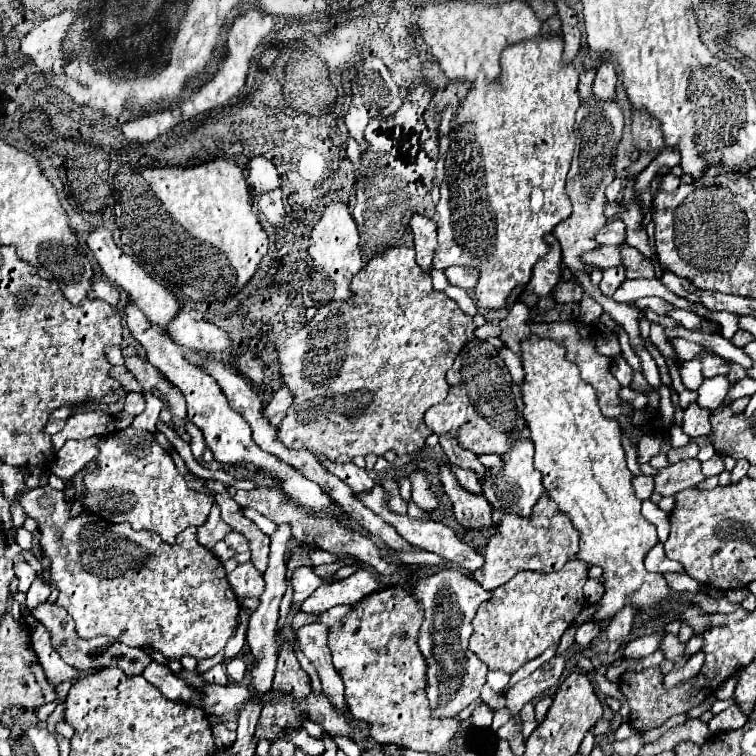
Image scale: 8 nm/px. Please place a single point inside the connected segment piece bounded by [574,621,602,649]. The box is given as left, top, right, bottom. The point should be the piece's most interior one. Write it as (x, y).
(588, 631)

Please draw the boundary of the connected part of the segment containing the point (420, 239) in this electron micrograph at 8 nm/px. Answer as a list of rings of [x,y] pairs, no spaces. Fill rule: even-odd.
[[[414,215],[410,221],[410,229],[414,233],[416,261],[424,271],[432,271],[432,255],[436,249],[436,223],[428,217]]]

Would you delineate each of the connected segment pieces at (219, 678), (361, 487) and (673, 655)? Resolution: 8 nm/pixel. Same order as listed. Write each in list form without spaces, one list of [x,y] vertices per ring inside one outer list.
[[[216,665],[216,667],[212,667],[208,673],[204,673],[202,675],[204,679],[214,679],[216,683],[220,683],[220,685],[228,685],[228,675],[226,675],[226,669],[224,669],[224,665]]]
[[[322,457],[320,461],[324,461],[322,467],[324,467],[326,471],[334,473],[336,477],[340,477],[354,493],[364,493],[364,491],[370,491],[370,489],[374,487],[374,479],[366,473],[366,469],[360,469],[360,467],[356,467],[354,463],[336,465],[336,463],[332,463],[332,461],[324,459],[324,457]]]
[[[666,635],[664,641],[662,641],[662,645],[660,645],[660,649],[662,649],[664,655],[666,655],[666,659],[672,659],[672,661],[676,663],[676,667],[684,665],[686,659],[688,659],[688,657],[684,657],[684,647],[686,647],[686,645],[680,643],[676,635]]]

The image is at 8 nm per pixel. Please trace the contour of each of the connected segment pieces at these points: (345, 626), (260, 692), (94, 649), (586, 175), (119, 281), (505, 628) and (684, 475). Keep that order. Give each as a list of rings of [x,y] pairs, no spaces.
[[[388,587],[386,591],[376,591],[360,599],[350,611],[330,627],[328,647],[334,657],[334,667],[340,673],[350,713],[356,721],[364,721],[370,725],[370,735],[378,743],[396,743],[414,751],[424,753],[438,753],[452,745],[456,727],[460,725],[458,719],[432,719],[430,705],[424,695],[424,677],[426,677],[426,661],[416,647],[416,635],[424,621],[424,613],[418,601],[412,597],[410,591],[402,587]]]
[[[282,523],[278,525],[278,529],[274,531],[274,535],[270,537],[270,563],[268,569],[264,573],[264,581],[266,581],[266,589],[260,595],[260,607],[252,613],[250,617],[250,625],[248,625],[248,647],[252,651],[254,657],[254,669],[252,669],[252,687],[254,687],[254,695],[256,699],[264,697],[264,693],[270,691],[272,679],[274,679],[274,669],[276,669],[276,659],[278,659],[278,649],[276,649],[276,623],[278,623],[278,613],[280,613],[280,601],[284,597],[286,591],[286,547],[288,541],[292,537],[290,525]]]
[[[42,603],[38,605],[36,609],[32,609],[32,615],[36,617],[36,621],[40,621],[48,631],[50,631],[50,637],[52,637],[52,645],[54,649],[58,649],[60,657],[76,667],[76,669],[90,669],[90,667],[120,667],[124,673],[128,675],[134,675],[134,673],[142,673],[150,663],[152,659],[142,651],[142,649],[132,649],[132,647],[126,647],[126,645],[120,645],[118,641],[112,641],[110,637],[94,637],[90,641],[86,639],[80,639],[76,635],[76,629],[74,629],[74,621],[72,617],[68,615],[66,609],[60,609],[60,605],[56,603]]]
[[[592,97],[592,101],[582,101],[576,113],[576,125],[574,125],[578,141],[572,157],[572,167],[568,173],[568,183],[566,183],[566,191],[572,199],[574,209],[572,209],[572,215],[560,221],[552,231],[560,241],[562,259],[568,265],[568,269],[580,269],[586,273],[594,271],[594,267],[588,267],[580,261],[580,253],[600,247],[594,241],[594,235],[608,221],[604,217],[604,205],[606,205],[604,191],[614,179],[614,149],[622,139],[622,129],[624,129],[624,115],[618,101],[614,99],[600,101],[596,97]]]
[[[104,225],[94,227],[94,229],[88,233],[86,243],[88,243],[88,247],[92,249],[92,253],[94,253],[96,261],[98,261],[98,265],[102,267],[102,273],[104,273],[114,285],[122,287],[122,289],[128,293],[128,297],[144,311],[144,315],[148,317],[150,323],[154,323],[154,325],[158,325],[158,327],[164,329],[164,327],[172,321],[172,317],[178,313],[180,303],[176,301],[176,297],[174,297],[164,285],[156,283],[132,257],[128,257],[128,255],[114,243],[112,233],[110,233]]]
[[[580,559],[568,561],[554,573],[518,573],[512,581],[498,587],[490,601],[480,605],[472,621],[474,633],[468,649],[474,651],[488,669],[500,669],[506,673],[518,671],[524,663],[540,657],[550,643],[560,641],[562,633],[586,607],[586,599],[582,595],[586,579],[588,565]]]
[[[686,459],[662,469],[656,475],[656,493],[660,495],[674,495],[682,489],[694,487],[706,477],[702,475],[698,459]]]

